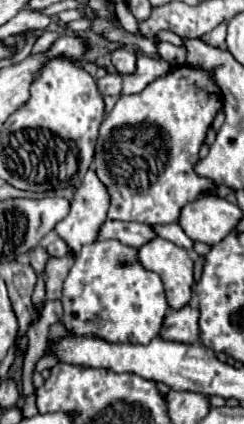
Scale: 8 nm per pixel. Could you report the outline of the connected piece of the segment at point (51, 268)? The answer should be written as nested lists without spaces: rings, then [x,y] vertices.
[[[71,257],[49,259],[49,263],[47,263],[47,295],[45,295],[47,299],[61,299],[61,287],[63,287],[63,281],[65,281],[71,265],[73,265]]]

